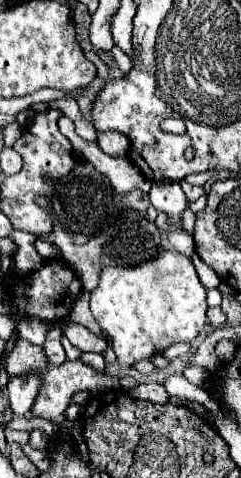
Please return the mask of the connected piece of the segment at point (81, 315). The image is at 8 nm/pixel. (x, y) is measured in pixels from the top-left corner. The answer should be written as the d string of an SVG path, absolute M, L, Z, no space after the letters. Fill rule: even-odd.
M82 291L82 293L76 297L76 301L74 301L72 309L70 309L70 319L72 319L74 323L84 325L84 327L90 329L92 333L102 335L100 325L94 321L94 317L92 317L92 313L90 313L90 307L88 307L88 293L86 293L86 291Z

